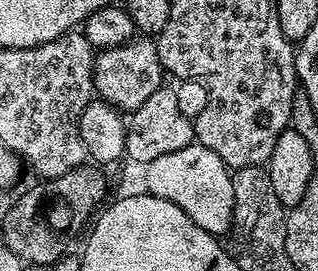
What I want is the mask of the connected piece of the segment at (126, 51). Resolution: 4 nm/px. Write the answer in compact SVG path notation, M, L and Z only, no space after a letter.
M136 37L130 43L122 43L99 51L95 56L95 95L118 111L130 113L141 109L153 93L164 86L165 72L159 60L159 44L151 37Z

